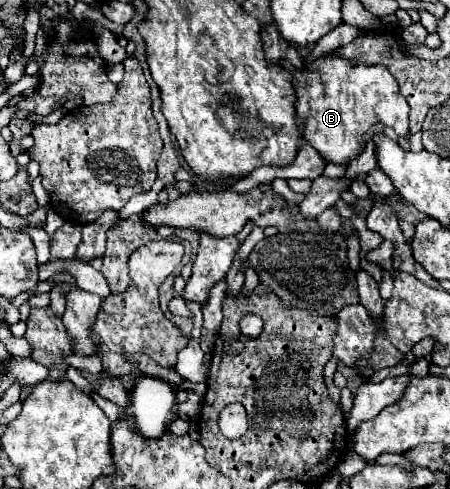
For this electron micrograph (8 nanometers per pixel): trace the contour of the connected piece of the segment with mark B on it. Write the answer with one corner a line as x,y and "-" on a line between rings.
329,52
307,62
303,70
295,70
293,82
297,92
297,116
305,120
303,138
311,142
327,162
347,164
357,158
363,152
363,134
377,122
393,128
399,136
409,132
409,104
399,94
397,80
381,64
357,64

